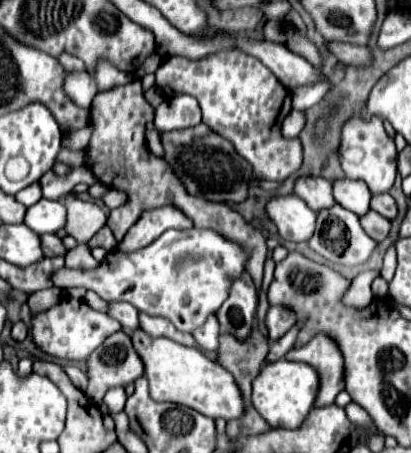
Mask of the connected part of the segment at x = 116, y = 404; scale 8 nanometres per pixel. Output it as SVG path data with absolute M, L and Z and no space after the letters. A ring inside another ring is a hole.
M113 388L113 390L109 390L107 394L105 394L105 398L103 398L103 404L107 406L107 414L109 416L113 416L113 414L117 414L117 412L121 412L123 410L123 406L125 406L125 390L123 388Z

